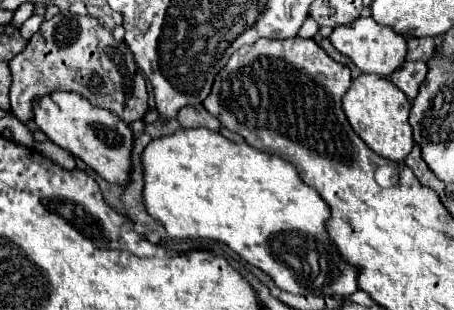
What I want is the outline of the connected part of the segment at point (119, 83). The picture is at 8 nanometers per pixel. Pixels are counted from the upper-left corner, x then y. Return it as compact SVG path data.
M61 12L45 20L39 32L27 42L25 50L9 62L9 68L13 76L11 112L23 122L31 118L33 98L55 90L75 92L91 104L115 112L129 126L135 120L143 120L149 106L145 78L139 74L131 50L125 42L115 42L113 34L101 28L93 16Z

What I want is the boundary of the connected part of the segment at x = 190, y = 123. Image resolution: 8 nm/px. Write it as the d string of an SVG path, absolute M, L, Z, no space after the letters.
M201 104L199 106L185 106L179 110L177 120L183 128L209 128L209 130L219 130L219 120L215 116L211 116Z

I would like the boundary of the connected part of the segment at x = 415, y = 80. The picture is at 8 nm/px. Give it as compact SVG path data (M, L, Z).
M405 62L395 74L391 74L391 82L409 98L413 100L419 92L421 82L425 80L429 68L425 62Z

